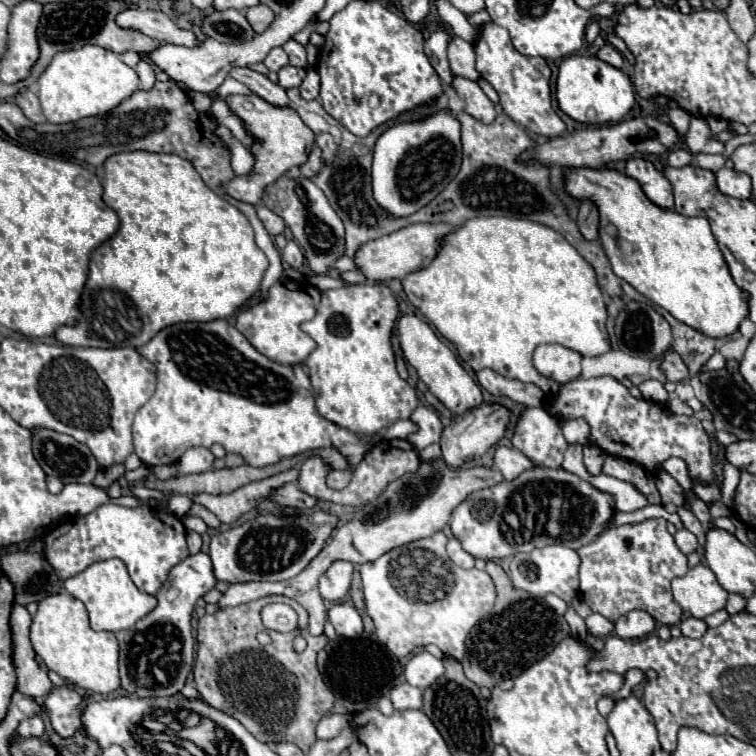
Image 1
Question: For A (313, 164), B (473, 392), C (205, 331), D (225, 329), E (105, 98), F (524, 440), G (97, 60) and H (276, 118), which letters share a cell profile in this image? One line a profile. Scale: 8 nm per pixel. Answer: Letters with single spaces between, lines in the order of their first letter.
A
B
C D
E G
F
H

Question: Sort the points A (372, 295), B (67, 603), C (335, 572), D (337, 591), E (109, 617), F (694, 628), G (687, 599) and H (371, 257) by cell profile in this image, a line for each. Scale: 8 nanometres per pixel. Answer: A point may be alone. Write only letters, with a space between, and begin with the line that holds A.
A
B
C D
E
F
G
H

